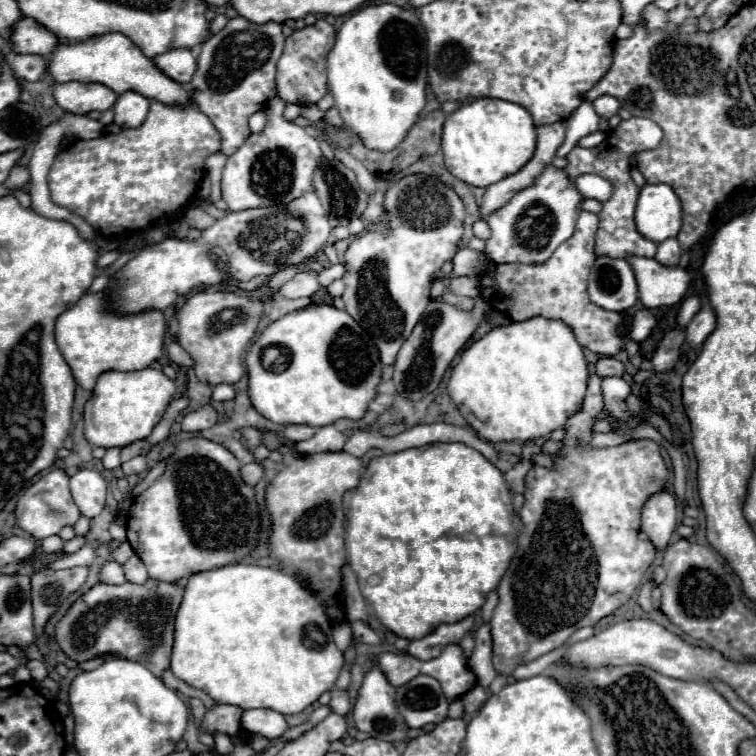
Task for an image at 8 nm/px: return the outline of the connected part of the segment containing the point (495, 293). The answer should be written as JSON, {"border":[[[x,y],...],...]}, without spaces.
{"border":[[[581,212],[573,236],[555,250],[555,256],[551,256],[551,260],[537,266],[527,264],[489,266],[489,270],[481,278],[481,296],[495,308],[505,310],[503,306],[507,306],[515,322],[523,322],[533,316],[561,320],[571,328],[581,346],[601,356],[617,354],[617,350],[621,350],[623,346],[623,338],[617,332],[617,324],[621,324],[621,314],[595,306],[587,296],[587,278],[597,258],[595,256],[597,226],[599,226],[597,214]]]}

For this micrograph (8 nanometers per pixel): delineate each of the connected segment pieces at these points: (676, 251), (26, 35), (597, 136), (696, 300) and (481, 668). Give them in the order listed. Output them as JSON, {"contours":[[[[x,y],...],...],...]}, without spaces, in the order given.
{"contours":[[[[669,238],[669,240],[663,240],[657,248],[657,254],[655,254],[655,260],[665,264],[665,266],[677,266],[679,264],[679,258],[681,258],[681,246],[675,238]]],[[[21,16],[9,36],[9,48],[17,54],[41,54],[47,56],[59,44],[57,36],[33,18]]],[[[593,132],[593,134],[589,134],[589,136],[583,136],[579,142],[577,142],[577,146],[581,146],[581,148],[595,148],[595,146],[599,146],[603,140],[605,140],[605,132]]],[[[699,296],[685,298],[683,304],[681,304],[681,310],[679,310],[679,316],[677,316],[679,326],[687,326],[687,322],[699,312],[699,308],[701,308],[701,298]]],[[[481,624],[475,632],[475,650],[469,658],[469,668],[471,672],[477,676],[481,686],[489,686],[493,682],[493,678],[497,676],[493,664],[491,664],[491,628],[489,624]]]]}

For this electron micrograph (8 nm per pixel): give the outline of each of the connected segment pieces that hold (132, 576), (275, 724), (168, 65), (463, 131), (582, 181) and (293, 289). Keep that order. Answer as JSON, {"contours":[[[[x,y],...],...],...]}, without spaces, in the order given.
{"contours":[[[[131,556],[129,562],[123,566],[123,570],[125,570],[127,580],[133,582],[133,584],[145,584],[145,582],[149,580],[147,568],[145,568],[145,564],[141,562],[139,556]]],[[[253,708],[253,710],[243,712],[241,728],[247,730],[249,734],[261,734],[261,736],[273,740],[273,738],[279,738],[287,730],[287,722],[285,722],[283,714],[279,714],[275,710]]],[[[169,50],[161,56],[155,56],[151,60],[165,76],[179,84],[189,84],[195,70],[197,70],[197,58],[193,50]]],[[[479,98],[447,116],[443,124],[445,168],[469,186],[487,188],[523,168],[535,152],[535,124],[531,114],[513,102]]],[[[584,174],[575,180],[576,188],[586,199],[596,199],[600,202],[607,201],[613,190],[612,184],[600,176]]],[[[301,270],[295,274],[293,280],[289,280],[283,288],[281,294],[285,298],[301,298],[301,296],[313,296],[319,290],[319,282],[317,282],[317,274],[315,272],[307,272]]]]}

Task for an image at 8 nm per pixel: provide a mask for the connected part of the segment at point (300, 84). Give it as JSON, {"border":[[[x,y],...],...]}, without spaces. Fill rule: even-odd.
{"border":[[[319,18],[313,26],[295,30],[277,62],[277,96],[287,104],[311,104],[319,102],[327,92],[327,52],[335,44],[335,28]]]}

